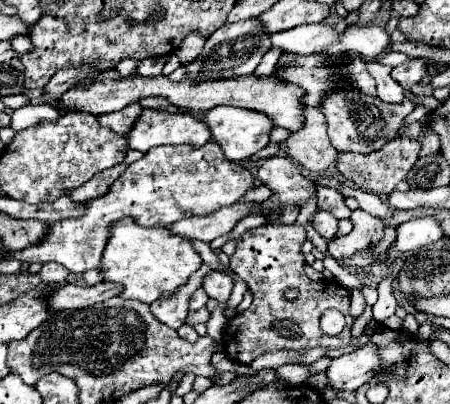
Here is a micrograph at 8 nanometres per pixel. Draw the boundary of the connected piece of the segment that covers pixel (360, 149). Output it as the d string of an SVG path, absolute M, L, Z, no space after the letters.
M339 88L323 100L321 112L327 116L329 124L329 140L337 148L337 152L357 152L357 154L369 154L379 150L385 142L393 140L397 136L397 130L405 116L413 112L411 94L407 92L407 100L403 104L387 104L379 98L365 96L359 90L353 88Z

